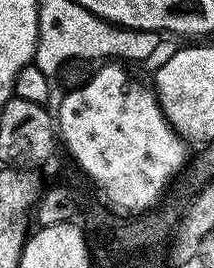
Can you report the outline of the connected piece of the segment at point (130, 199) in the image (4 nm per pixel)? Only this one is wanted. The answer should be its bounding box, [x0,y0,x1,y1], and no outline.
[57,63,189,215]

